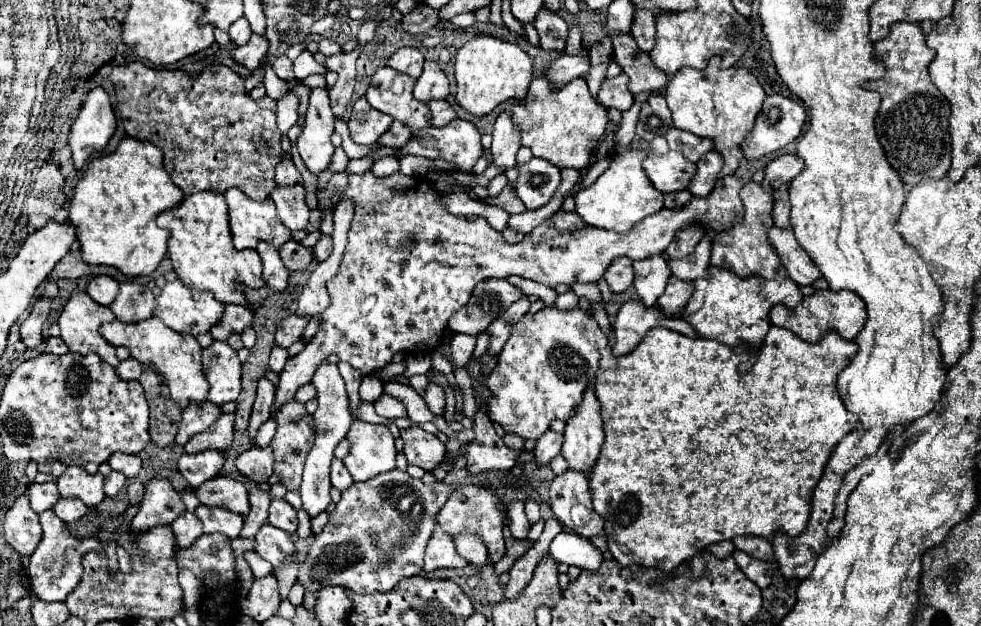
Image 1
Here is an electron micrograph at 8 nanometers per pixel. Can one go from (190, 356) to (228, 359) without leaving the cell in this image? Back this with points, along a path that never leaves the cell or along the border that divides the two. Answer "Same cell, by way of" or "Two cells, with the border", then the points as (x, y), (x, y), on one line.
Two cells, with the border (203, 349), (201, 361), (206, 380), (208, 380), (209, 382), (209, 394), (207, 397), (207, 401)

